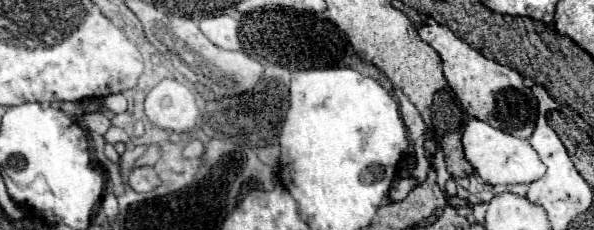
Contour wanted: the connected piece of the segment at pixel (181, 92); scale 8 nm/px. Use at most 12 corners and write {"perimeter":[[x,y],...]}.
{"perimeter":[[159,82],[145,98],[147,118],[191,132],[199,118],[193,90]]}

